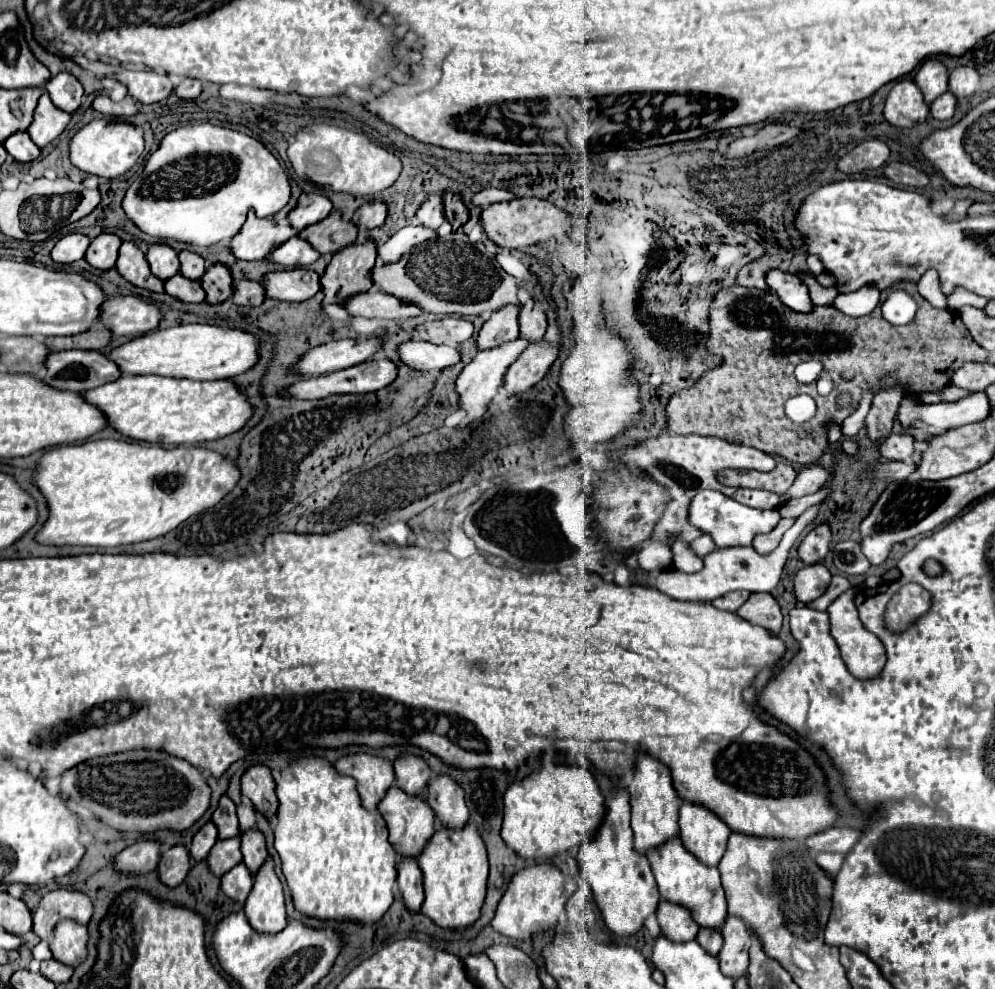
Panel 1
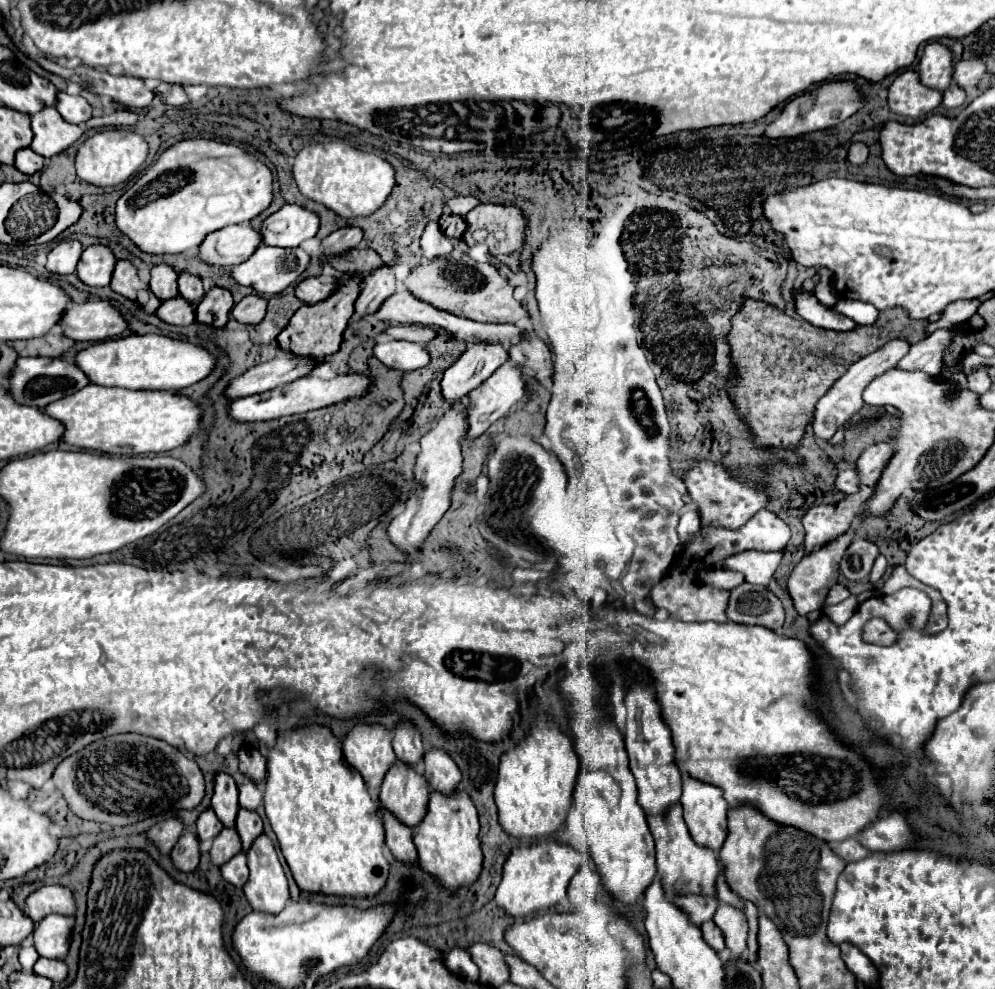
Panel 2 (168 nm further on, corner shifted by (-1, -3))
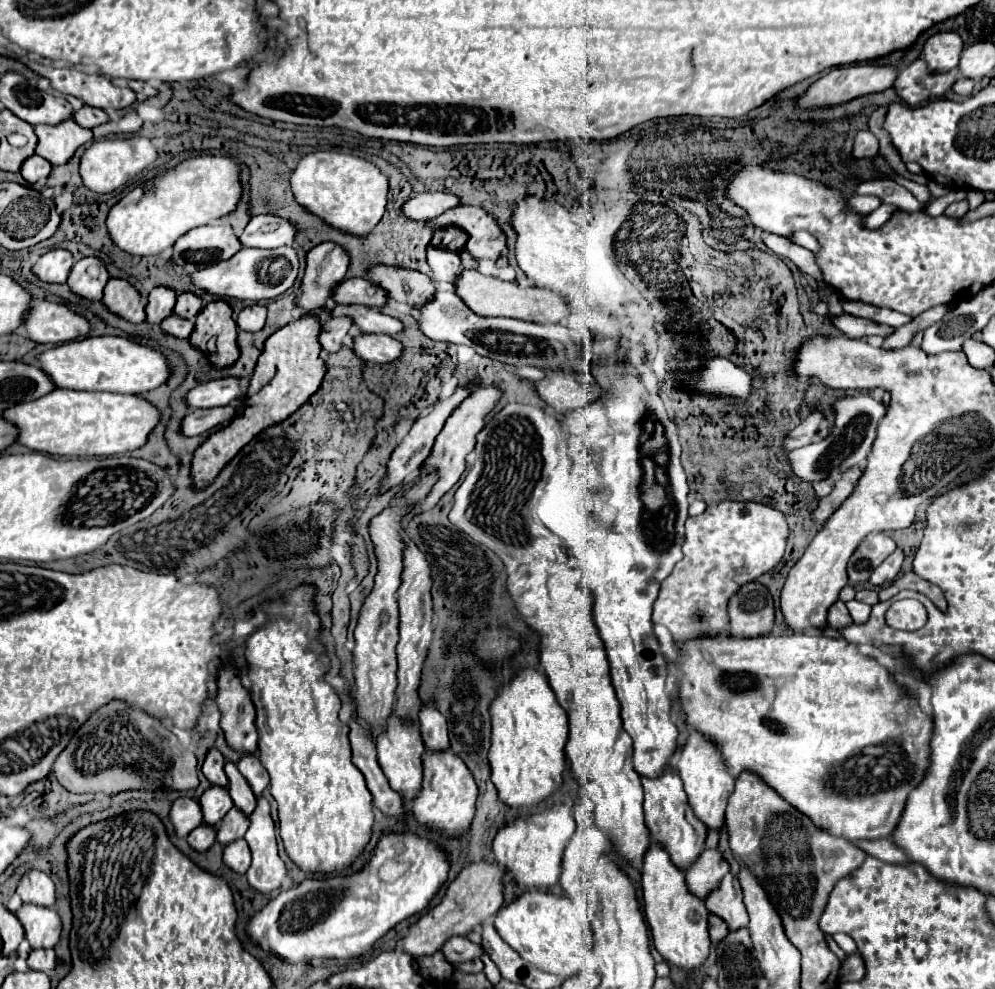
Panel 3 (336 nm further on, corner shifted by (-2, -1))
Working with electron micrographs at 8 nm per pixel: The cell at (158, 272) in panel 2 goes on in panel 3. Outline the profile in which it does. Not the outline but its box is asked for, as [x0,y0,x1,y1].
[147,286,175,324]

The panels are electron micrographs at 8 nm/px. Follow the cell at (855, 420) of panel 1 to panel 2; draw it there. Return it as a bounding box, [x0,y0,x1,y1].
[898,322,972,376]

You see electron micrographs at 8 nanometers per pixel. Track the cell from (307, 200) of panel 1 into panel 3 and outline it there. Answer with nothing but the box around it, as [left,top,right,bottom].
[239,214,297,248]

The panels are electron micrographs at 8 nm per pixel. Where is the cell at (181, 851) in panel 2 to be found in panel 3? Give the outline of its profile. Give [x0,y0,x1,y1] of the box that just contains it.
[187,824,215,852]

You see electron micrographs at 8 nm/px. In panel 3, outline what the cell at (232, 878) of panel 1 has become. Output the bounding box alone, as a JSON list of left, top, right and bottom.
[223,840,251,874]

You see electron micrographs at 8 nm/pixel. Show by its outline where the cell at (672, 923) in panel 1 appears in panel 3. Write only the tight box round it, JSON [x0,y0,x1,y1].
[685,850,729,900]

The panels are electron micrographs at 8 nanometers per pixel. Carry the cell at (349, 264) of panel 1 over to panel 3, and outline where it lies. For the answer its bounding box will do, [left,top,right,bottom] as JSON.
[193,314,325,488]

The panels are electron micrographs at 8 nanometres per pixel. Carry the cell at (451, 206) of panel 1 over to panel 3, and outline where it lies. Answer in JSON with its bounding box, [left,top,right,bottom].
[433,226,467,250]

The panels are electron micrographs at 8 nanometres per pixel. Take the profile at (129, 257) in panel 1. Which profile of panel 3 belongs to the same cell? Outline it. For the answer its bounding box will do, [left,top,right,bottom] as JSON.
[103,278,145,324]

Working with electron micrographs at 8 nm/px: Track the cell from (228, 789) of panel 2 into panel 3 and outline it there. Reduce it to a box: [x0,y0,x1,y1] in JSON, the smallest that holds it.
[203,748,229,786]

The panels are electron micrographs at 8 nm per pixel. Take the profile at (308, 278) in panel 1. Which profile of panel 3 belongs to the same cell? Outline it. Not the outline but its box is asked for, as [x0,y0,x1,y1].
[333,278,385,306]

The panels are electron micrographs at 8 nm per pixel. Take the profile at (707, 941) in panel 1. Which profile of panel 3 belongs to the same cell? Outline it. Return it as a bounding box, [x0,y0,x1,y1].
[709,914,729,944]

